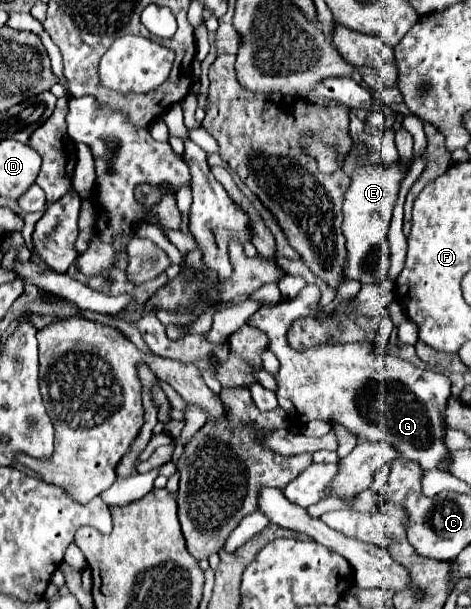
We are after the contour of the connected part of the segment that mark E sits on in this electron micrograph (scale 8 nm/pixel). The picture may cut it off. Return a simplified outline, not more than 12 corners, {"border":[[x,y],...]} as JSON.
{"border":[[398,163],[356,167],[344,195],[344,279],[388,277]]}

